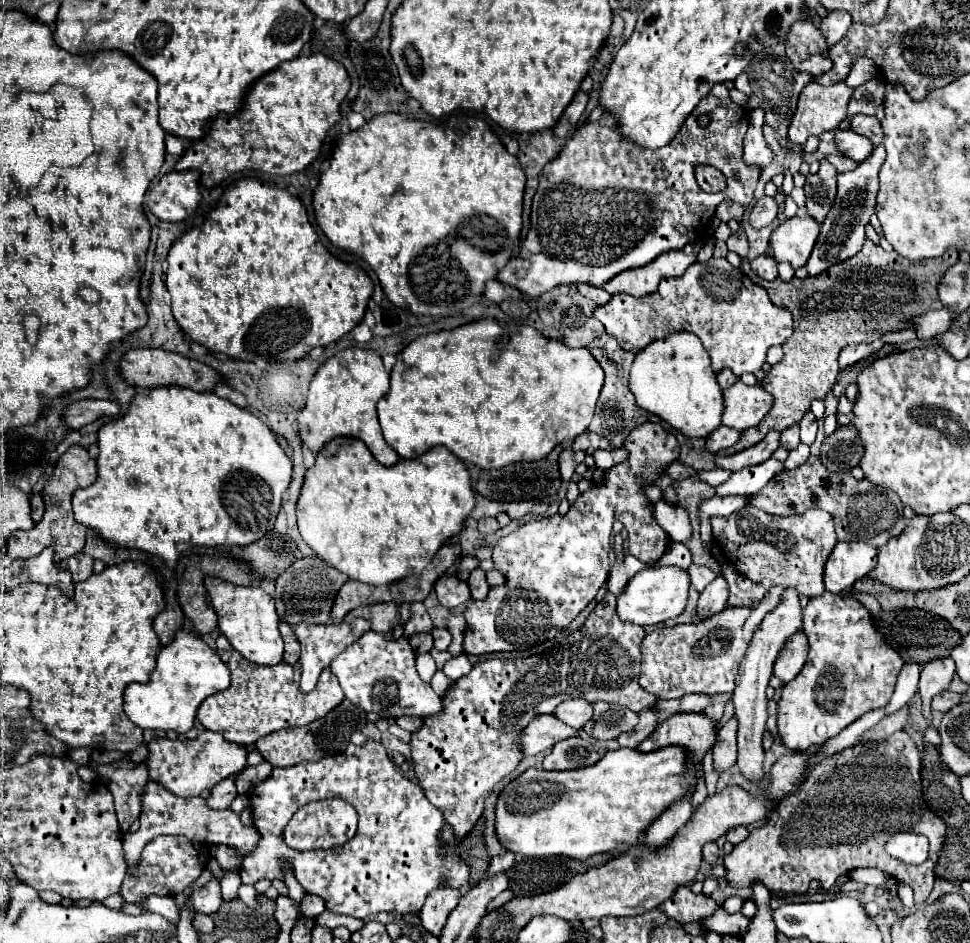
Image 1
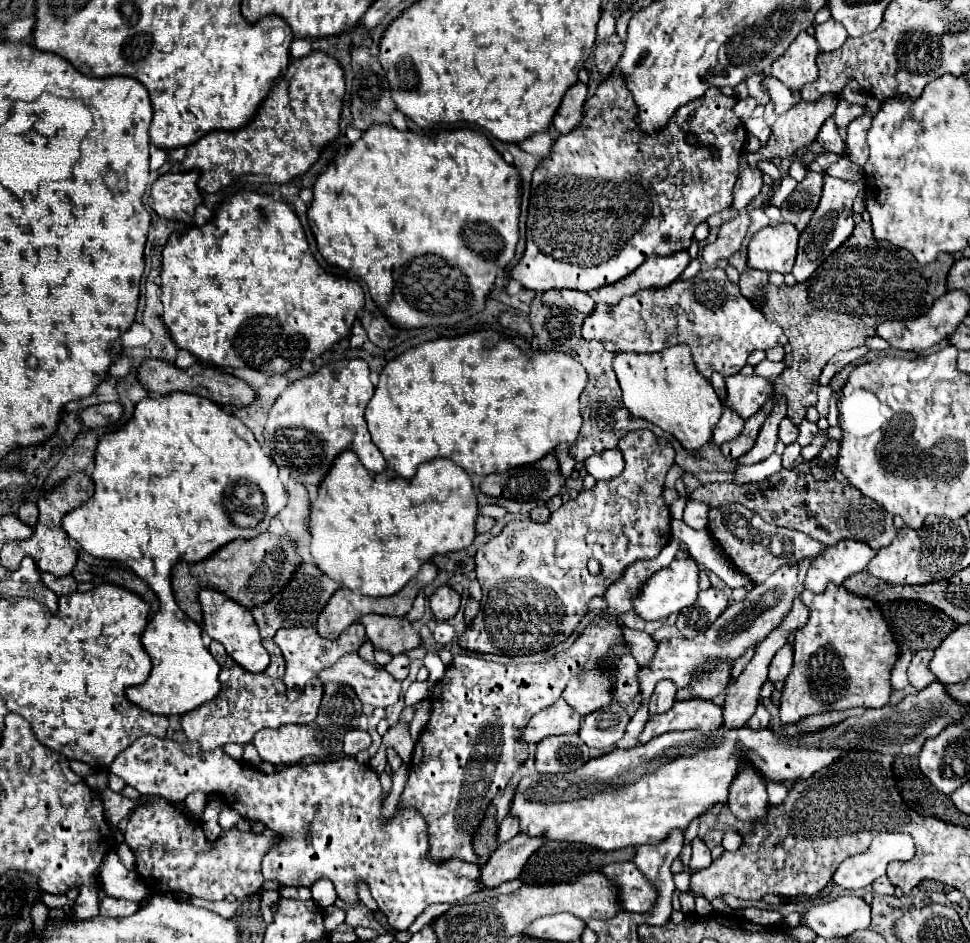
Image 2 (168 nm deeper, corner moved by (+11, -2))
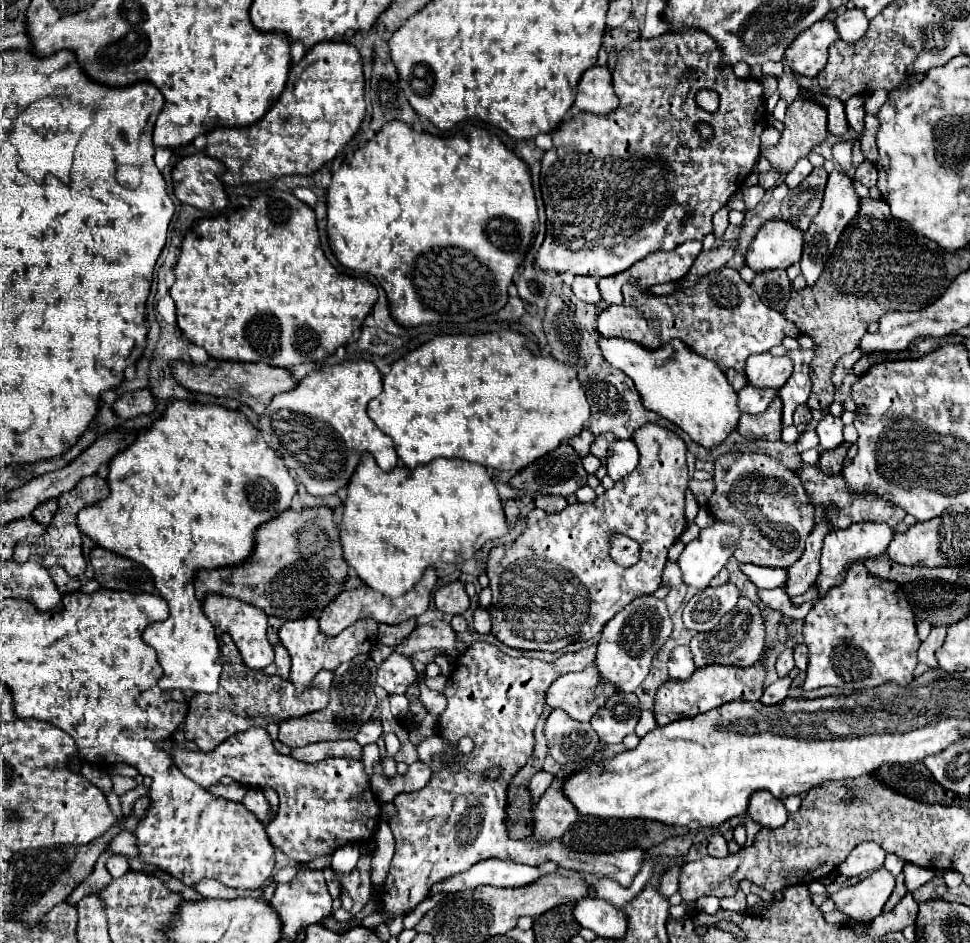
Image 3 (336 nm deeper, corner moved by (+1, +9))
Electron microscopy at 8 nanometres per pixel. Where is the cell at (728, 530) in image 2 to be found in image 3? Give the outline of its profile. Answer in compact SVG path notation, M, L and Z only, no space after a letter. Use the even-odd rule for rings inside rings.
M725 453L715 459L715 491L711 495L711 515L719 521L741 525L743 535L735 559L761 567L791 567L801 557L801 543L815 525L815 507L809 505L807 491L799 475L781 459L763 453Z

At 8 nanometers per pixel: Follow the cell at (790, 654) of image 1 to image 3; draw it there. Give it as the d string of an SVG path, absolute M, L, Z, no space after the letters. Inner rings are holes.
M785 649L785 651L777 657L775 667L777 667L777 675L779 675L779 677L787 677L789 671L795 667L795 663L793 663L793 649Z

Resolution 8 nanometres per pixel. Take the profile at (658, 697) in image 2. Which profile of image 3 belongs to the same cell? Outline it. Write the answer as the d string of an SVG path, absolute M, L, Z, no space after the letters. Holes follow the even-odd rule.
M687 645L675 647L669 655L669 677L685 681L691 677L693 671L695 671L695 663L693 663L691 649Z

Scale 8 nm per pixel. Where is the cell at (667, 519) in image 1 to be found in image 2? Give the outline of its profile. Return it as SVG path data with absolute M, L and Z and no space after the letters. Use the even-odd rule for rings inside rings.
M671 518L671 538L679 540L679 544L683 544L691 558L699 564L703 564L707 570L715 572L727 586L731 588L741 588L749 584L749 578L745 574L741 574L725 556L725 552L721 552L719 544L715 542L713 546L713 536L709 530L693 530L689 528L683 520Z

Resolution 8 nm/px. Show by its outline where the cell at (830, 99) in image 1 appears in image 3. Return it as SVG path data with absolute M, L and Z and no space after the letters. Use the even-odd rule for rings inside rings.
M803 97L795 99L787 107L787 117L785 117L783 123L785 123L785 129L783 129L779 145L761 151L761 155L767 157L767 161L773 165L773 171L777 171L777 173L789 173L799 159L807 157L813 147L821 145L829 137L829 131L827 131L827 111L821 105L817 105L817 103L809 101L809 99L803 99Z

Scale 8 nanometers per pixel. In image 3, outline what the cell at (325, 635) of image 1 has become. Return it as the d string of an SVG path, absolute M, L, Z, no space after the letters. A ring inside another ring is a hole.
M305 617L305 619L297 619L297 621L287 621L279 629L279 637L281 637L281 645L287 649L287 653L291 657L291 683L295 685L297 693L303 693L303 689L307 689L307 685L313 681L313 677L321 669L333 671L341 663L351 661L355 655L369 653L371 647L377 643L377 621L359 619L357 623L353 623L339 635L327 637L319 631L315 617Z

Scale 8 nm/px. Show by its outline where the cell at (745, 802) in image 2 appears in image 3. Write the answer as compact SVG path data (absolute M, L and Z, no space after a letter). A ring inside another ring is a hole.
M759 791L759 793L753 793L751 801L749 801L749 809L747 813L751 815L751 819L763 827L781 827L789 813L783 805L781 799L773 797L771 793L767 791Z

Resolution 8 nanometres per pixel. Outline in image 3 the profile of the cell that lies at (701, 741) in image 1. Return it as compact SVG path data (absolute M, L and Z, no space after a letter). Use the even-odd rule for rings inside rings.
M757 661L751 667L733 667L733 665L719 665L711 663L705 667L699 667L693 671L693 675L685 681L667 679L655 695L655 719L657 725L667 725L671 721L677 721L681 717L695 717L699 713L705 713L709 709L721 707L725 703L731 703L735 699L749 699L757 701L763 693L763 681L765 681L765 667L763 661Z

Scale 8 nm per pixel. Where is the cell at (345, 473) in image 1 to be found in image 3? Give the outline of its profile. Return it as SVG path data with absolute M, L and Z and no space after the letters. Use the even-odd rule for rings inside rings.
M363 455L343 505L345 561L367 587L391 599L407 593L433 563L463 563L487 541L509 531L501 497L487 469L463 459L439 457L413 471L395 467L385 473L371 455Z

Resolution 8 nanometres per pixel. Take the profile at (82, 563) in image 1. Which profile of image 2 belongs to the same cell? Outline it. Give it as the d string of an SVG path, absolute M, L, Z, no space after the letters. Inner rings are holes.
M43 574L43 582L47 588L53 588L55 594L71 594L77 590L77 580L69 574L69 576L53 576L53 574Z

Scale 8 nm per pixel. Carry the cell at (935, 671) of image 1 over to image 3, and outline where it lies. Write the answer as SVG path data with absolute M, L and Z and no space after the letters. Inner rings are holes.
M933 627L929 637L921 643L919 647L919 661L929 665L929 667L937 667L937 659L935 659L935 651L943 645L945 641L945 635L947 635L947 627Z

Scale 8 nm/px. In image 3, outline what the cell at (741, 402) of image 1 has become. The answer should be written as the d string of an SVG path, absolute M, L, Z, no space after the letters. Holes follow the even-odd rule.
M757 353L747 359L747 381L753 387L781 389L793 371L789 357L773 357L771 353Z

